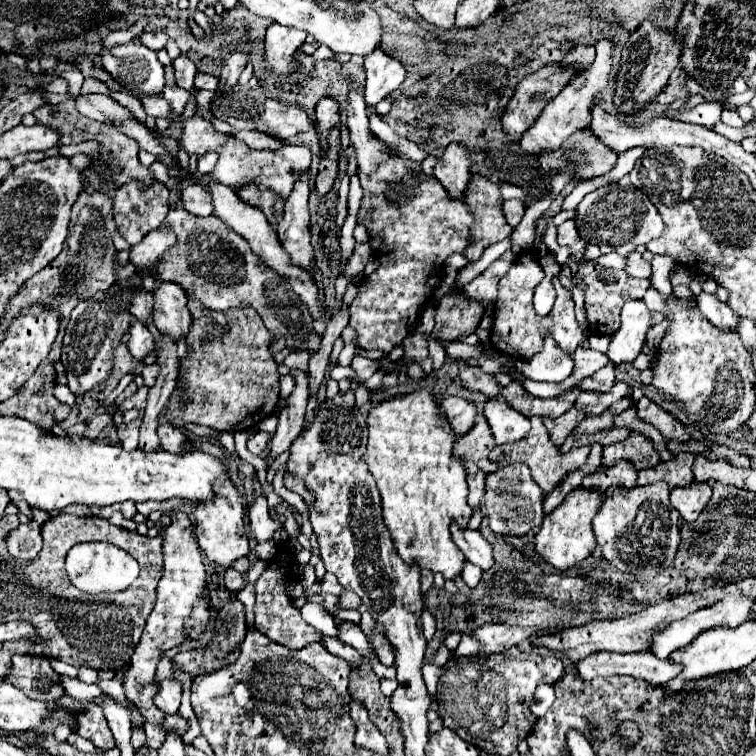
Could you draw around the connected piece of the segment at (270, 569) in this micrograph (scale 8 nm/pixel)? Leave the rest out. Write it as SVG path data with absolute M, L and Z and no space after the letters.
M282 544L278 548L278 554L268 562L266 570L262 572L262 576L258 578L258 582L254 584L254 592L256 592L256 604L254 604L254 628L268 636L272 642L276 644L282 644L282 646L288 646L290 650L300 650L308 644L314 644L314 642L320 642L322 640L322 634L318 634L316 628L308 626L302 616L300 616L300 610L294 606L294 598L290 596L290 592L286 590L286 586L290 582L296 582L298 576L294 572L294 556L292 552L288 550L288 544Z

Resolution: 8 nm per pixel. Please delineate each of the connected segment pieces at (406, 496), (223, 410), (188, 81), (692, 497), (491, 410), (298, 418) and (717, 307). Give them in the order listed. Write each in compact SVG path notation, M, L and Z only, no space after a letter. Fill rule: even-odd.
M430 390L386 400L368 414L368 450L364 454L364 462L368 464L368 470L378 484L382 498L382 518L394 548L404 562L416 564L420 570L430 570L434 574L440 572L446 580L460 576L466 562L464 554L454 546L448 528L450 524L460 524L460 530L464 530L472 516L472 508L466 502L466 470L464 464L452 456L454 438L456 436L452 434L446 416L440 414Z
M188 300L188 310L192 314L192 328L186 336L188 344L188 358L180 364L182 382L176 388L176 392L170 396L168 404L168 420L176 428L184 428L186 424L202 424L216 428L220 432L244 432L252 426L256 426L260 420L270 416L278 404L280 398L280 374L278 366L268 350L270 336L262 322L262 318L252 308L236 308L236 310L224 310L214 312L204 308L196 300ZM190 398L186 406L182 406L182 400Z
M180 54L176 60L172 60L172 66L176 70L176 86L184 90L192 90L194 86L194 76L196 76L196 66L186 54Z
M692 482L692 486L674 488L670 492L670 504L680 512L680 518L690 524L706 508L710 496L712 496L712 488L706 482L702 484Z
M488 400L484 406L484 416L488 420L488 426L492 430L496 446L516 442L524 438L530 430L530 420L524 418L520 412L512 410L506 402Z
M292 370L292 376L296 378L296 388L288 398L288 404L278 414L278 428L270 440L268 446L268 468L280 456L284 450L290 448L290 444L298 438L304 422L304 412L308 404L308 376L300 370Z
M702 292L698 296L698 308L704 314L704 318L708 318L708 322L712 322L712 326L716 326L718 330L736 330L738 332L738 316L734 314L734 310L728 304L718 302L718 298L714 294Z

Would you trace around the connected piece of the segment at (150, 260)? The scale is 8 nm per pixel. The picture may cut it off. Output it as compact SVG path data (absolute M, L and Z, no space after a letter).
M166 228L152 230L152 234L146 234L140 244L130 248L130 262L136 264L138 274L142 268L150 270L152 266L156 266L158 256L164 254L174 244L176 244L176 236L172 230L166 230Z

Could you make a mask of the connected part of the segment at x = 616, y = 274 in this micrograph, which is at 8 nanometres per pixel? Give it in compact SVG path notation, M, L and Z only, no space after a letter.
M588 260L578 266L576 274L572 276L572 282L586 286L584 308L586 308L586 314L588 314L590 332L592 334L606 334L606 336L610 336L610 334L614 334L618 330L620 310L622 310L624 302L643 298L650 287L648 280L631 277L624 270L616 270L616 268L596 266L594 270L588 272Z

